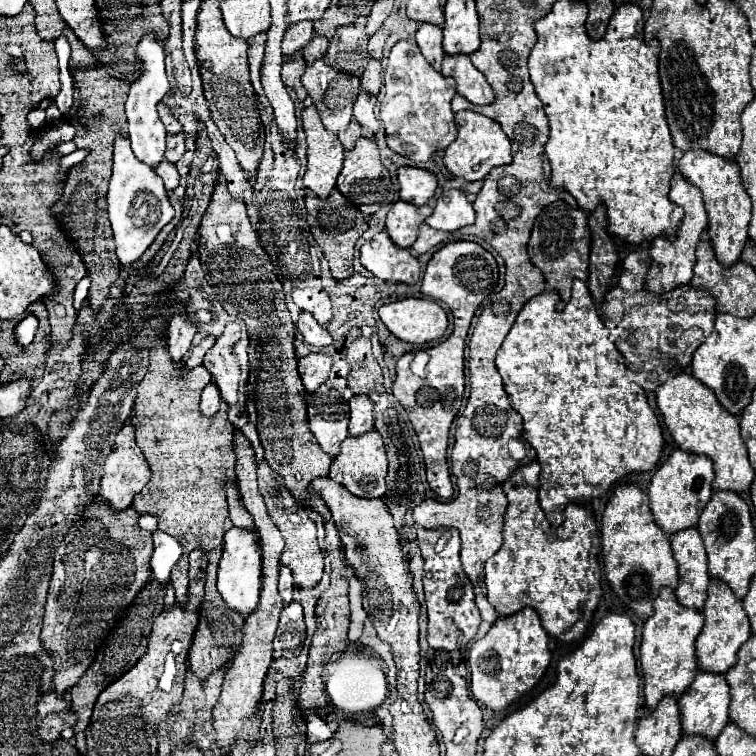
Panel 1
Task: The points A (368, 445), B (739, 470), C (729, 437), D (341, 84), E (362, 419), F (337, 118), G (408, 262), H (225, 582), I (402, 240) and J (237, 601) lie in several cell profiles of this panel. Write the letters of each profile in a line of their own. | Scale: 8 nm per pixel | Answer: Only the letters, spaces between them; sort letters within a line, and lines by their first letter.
A
B C
D F
E
G
H J
I

